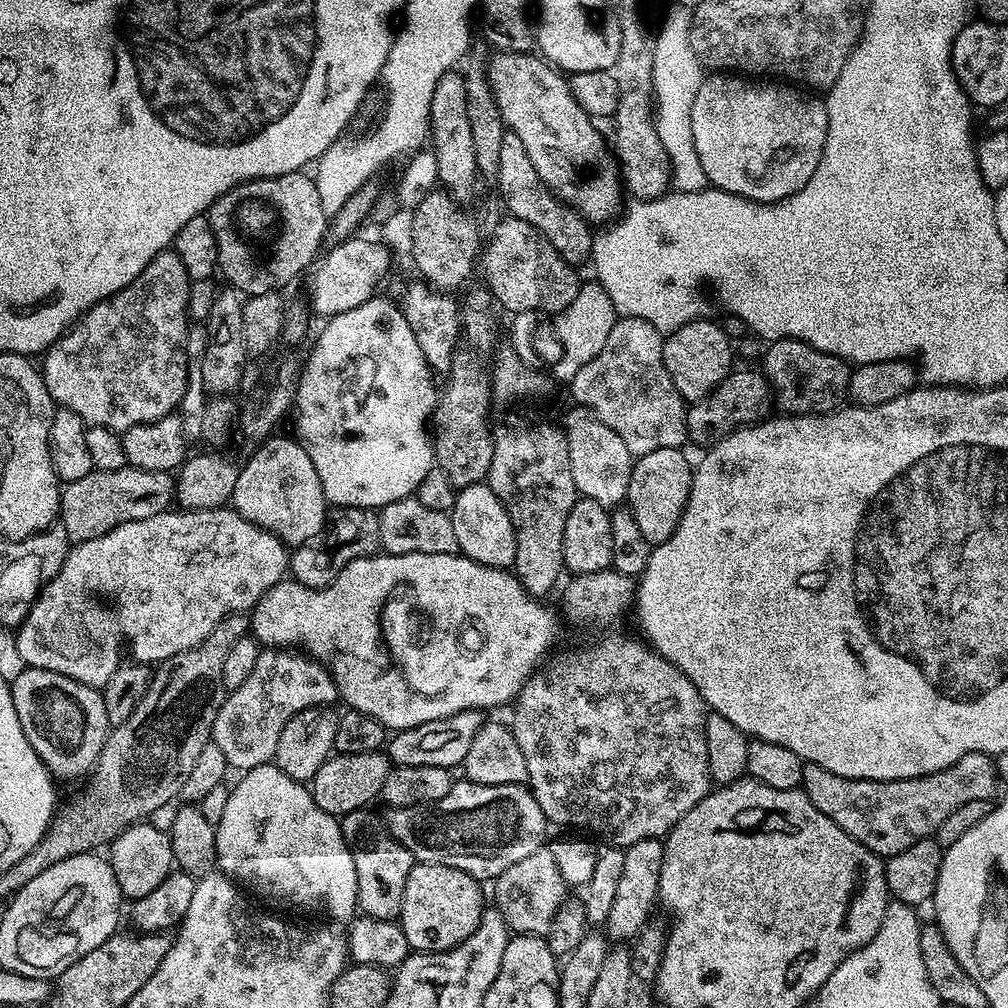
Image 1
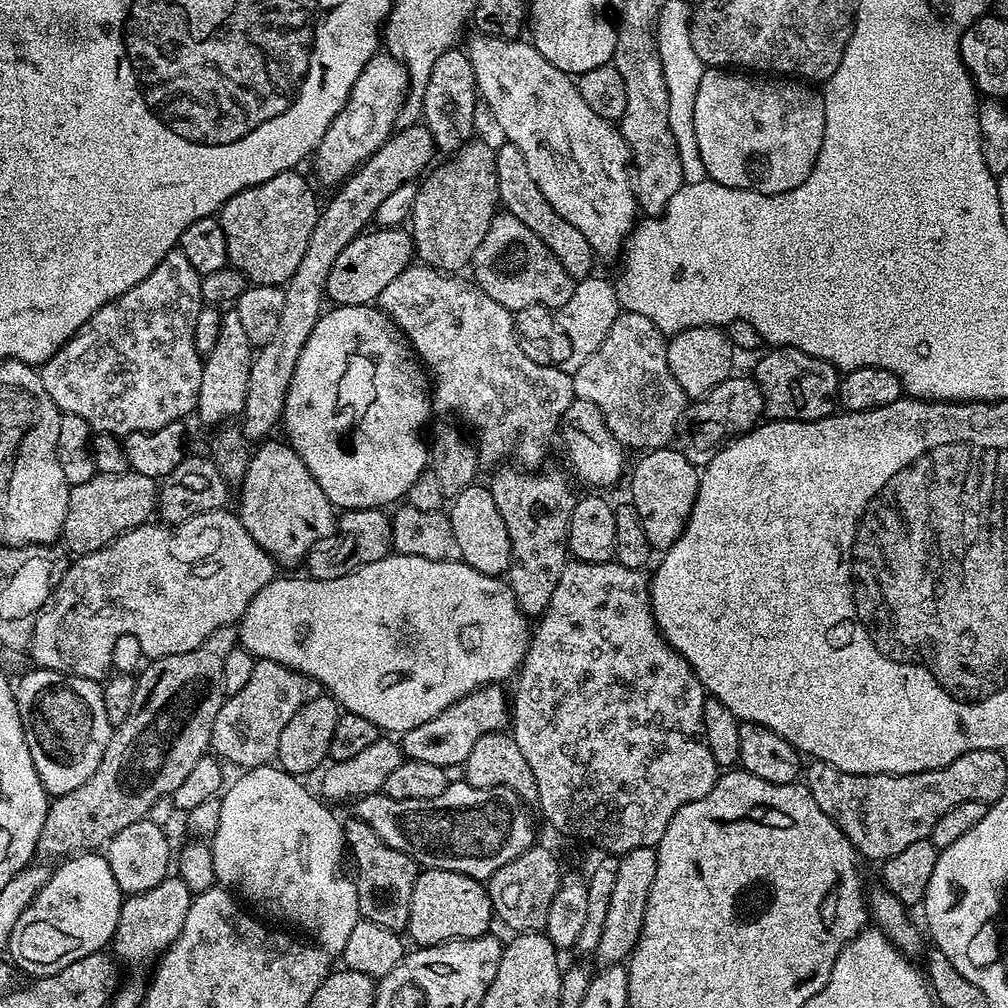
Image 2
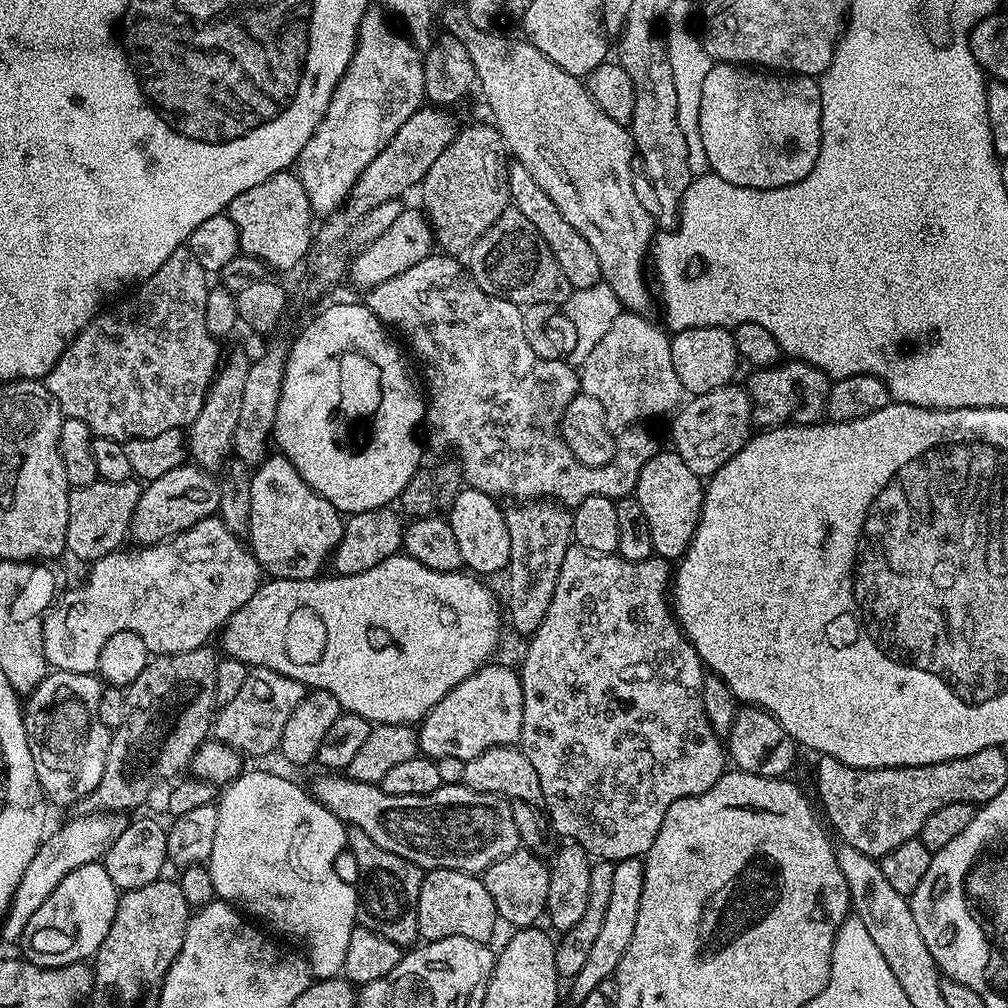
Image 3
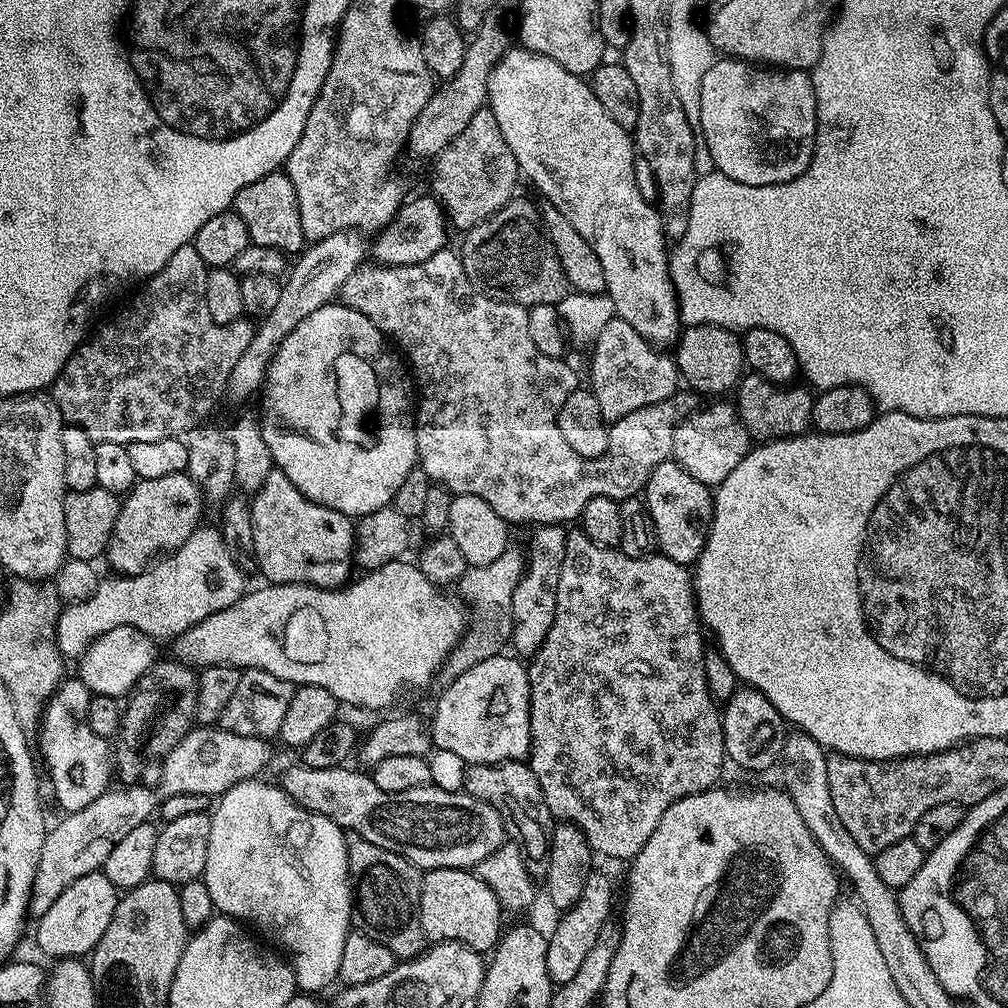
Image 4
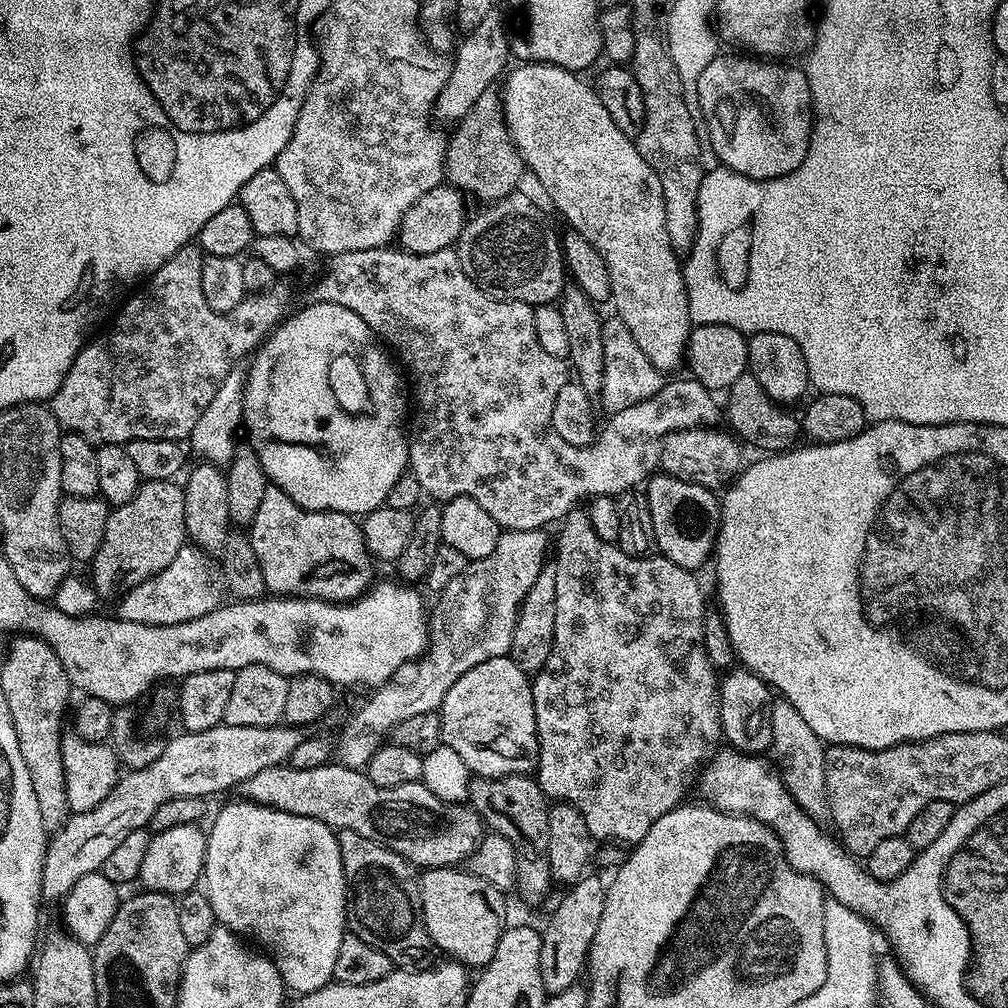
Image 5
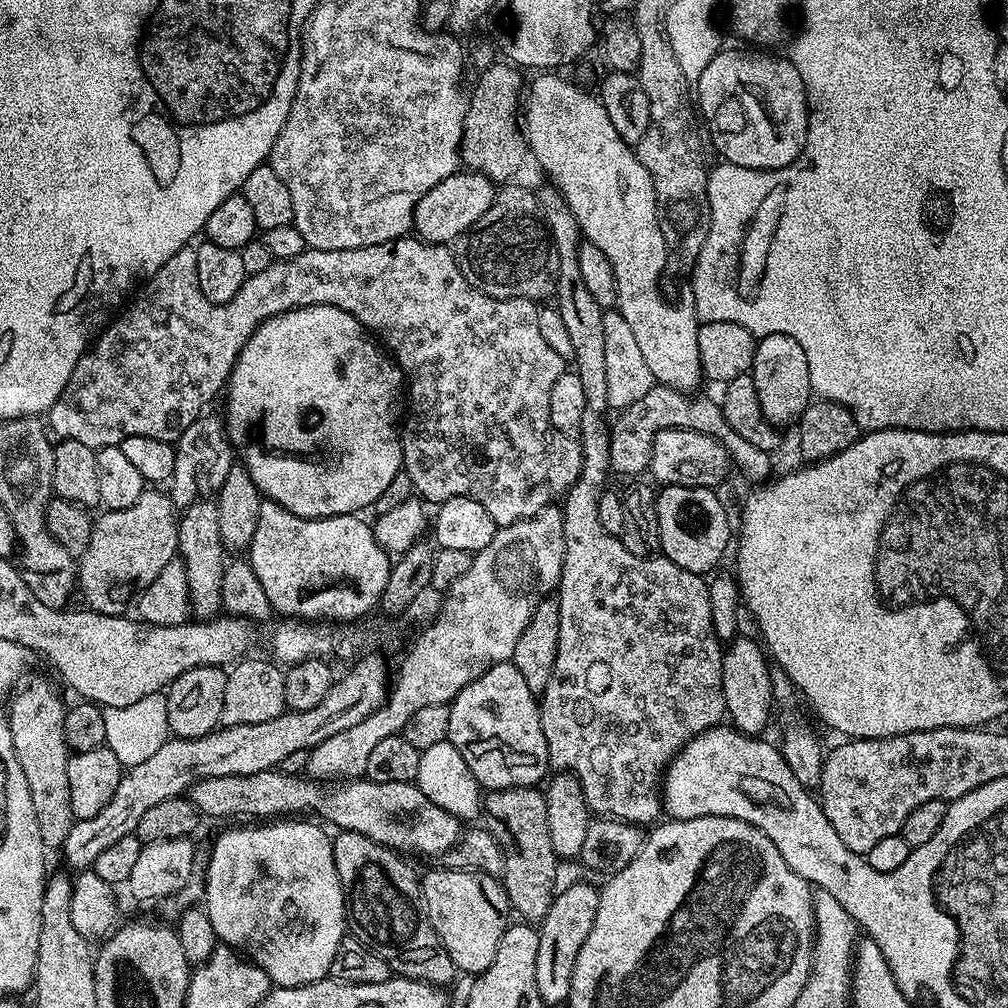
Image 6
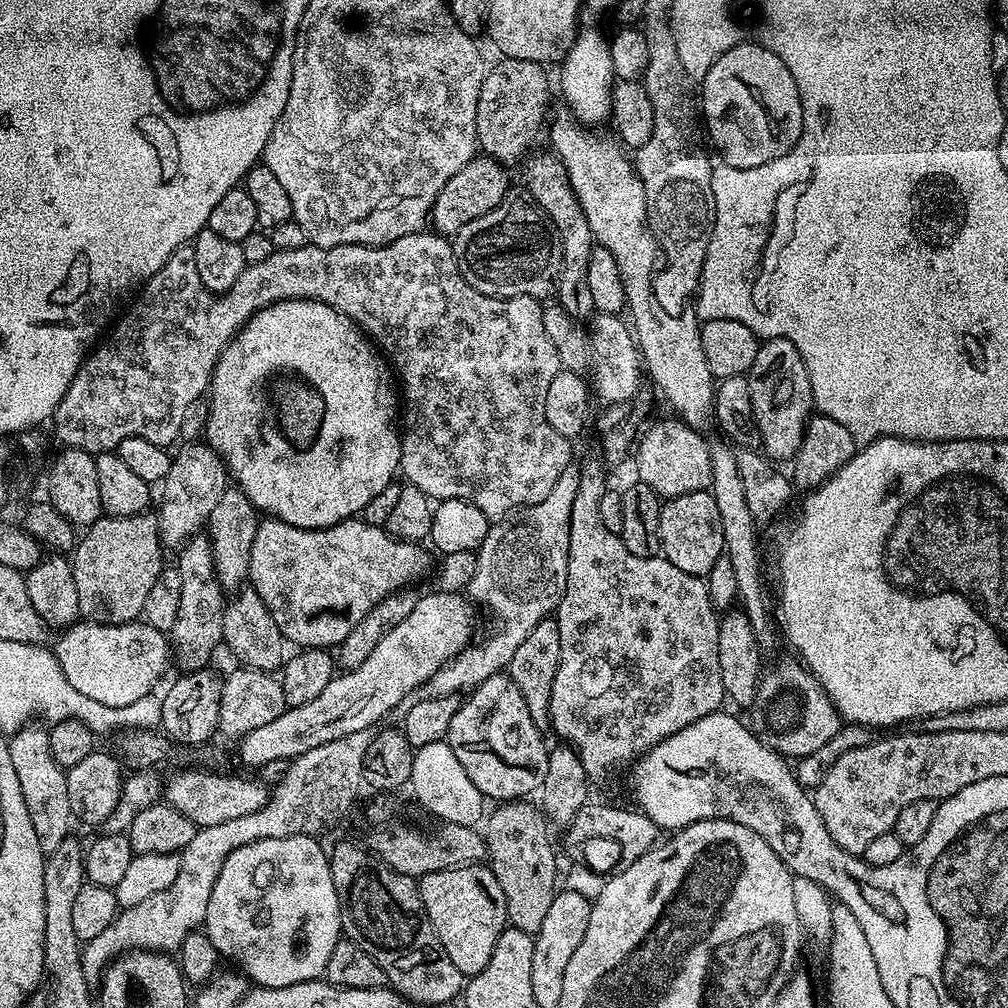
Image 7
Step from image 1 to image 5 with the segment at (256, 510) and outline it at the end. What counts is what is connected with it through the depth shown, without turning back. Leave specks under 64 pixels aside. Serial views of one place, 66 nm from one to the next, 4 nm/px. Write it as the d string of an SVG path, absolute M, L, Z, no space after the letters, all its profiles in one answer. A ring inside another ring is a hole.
M270 486L262 494L255 518L250 525L250 539L254 554L258 554L258 566L262 566L265 589L278 596L302 596L305 600L330 600L343 604L363 596L374 583L374 561L368 554L361 525L344 512L315 512L306 510L294 502L280 488Z

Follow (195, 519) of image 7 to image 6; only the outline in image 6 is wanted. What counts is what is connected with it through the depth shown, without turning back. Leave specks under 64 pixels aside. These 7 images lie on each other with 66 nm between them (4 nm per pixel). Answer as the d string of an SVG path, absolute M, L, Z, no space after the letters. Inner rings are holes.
M201 414L186 430L180 439L175 441L176 457L174 458L174 474L170 481L170 495L173 505L187 506L193 504L201 494L211 490L219 490L222 482L226 482L226 474L234 467L234 449L228 441L228 430L223 419Z

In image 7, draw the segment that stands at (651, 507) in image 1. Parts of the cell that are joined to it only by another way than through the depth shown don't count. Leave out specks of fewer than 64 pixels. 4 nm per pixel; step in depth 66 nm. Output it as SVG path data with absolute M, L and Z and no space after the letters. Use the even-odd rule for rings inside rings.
M705 490L702 492L691 492L690 494L682 494L681 496L674 496L668 499L665 499L660 506L660 546L662 549L662 555L665 560L674 562L674 566L678 566L678 570L686 570L686 574L694 574L701 578L707 577L708 572L714 566L714 562L718 562L718 558L722 555L725 555L723 534L722 534L722 521L721 515L718 514L717 503L714 502L711 491Z

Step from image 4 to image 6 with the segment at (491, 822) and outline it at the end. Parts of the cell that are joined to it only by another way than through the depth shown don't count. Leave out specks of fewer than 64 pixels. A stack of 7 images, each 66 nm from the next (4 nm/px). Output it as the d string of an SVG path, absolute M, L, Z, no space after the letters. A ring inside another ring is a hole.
M273 770L199 780L190 789L190 799L204 818L208 816L282 818L287 814L321 816L316 818L321 821L329 820L334 826L333 829L366 834L366 838L384 844L401 854L417 852L420 856L440 858L460 841L462 835L462 821L426 798L415 783L374 782L367 778L321 783L304 774L287 776Z

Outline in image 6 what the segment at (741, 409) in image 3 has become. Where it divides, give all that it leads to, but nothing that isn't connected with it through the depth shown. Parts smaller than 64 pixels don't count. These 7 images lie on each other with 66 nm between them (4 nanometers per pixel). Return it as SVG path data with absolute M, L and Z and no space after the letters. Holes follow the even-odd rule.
M667 428L654 438L647 471L652 472L651 479L660 486L702 486L716 490L727 478L728 468L730 472L730 452L725 445L689 428Z

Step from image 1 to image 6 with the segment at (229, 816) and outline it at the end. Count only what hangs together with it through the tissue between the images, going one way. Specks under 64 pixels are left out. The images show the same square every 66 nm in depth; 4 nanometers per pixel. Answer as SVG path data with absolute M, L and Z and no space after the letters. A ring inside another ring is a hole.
M276 818L271 822L260 822L257 828L228 828L216 840L212 848L212 857L208 860L208 877L202 880L202 906L210 914L210 923L221 945L236 949L252 963L259 966L268 975L269 981L278 988L297 988L303 984L313 984L325 979L332 971L334 954L346 935L346 913L344 910L344 891L334 866L332 836L319 828L319 823L308 818Z

